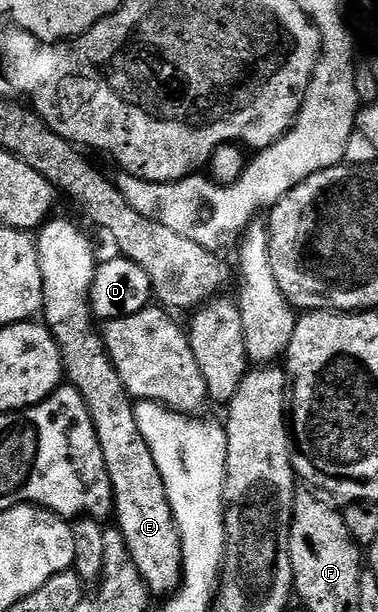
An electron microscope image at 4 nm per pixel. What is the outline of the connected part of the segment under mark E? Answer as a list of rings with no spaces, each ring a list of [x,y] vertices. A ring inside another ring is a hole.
[[[57,216],[45,221],[38,228],[37,245],[43,281],[41,318],[59,346],[66,381],[74,386],[89,408],[89,416],[93,420],[93,428],[101,444],[101,452],[105,456],[111,491],[115,497],[113,518],[119,521],[116,522],[117,529],[122,532],[125,544],[129,548],[129,556],[133,556],[133,564],[137,564],[137,572],[141,572],[148,590],[155,596],[159,594],[170,596],[179,589],[179,584],[183,580],[181,536],[175,523],[173,508],[169,504],[169,496],[165,492],[165,480],[161,472],[157,472],[157,460],[153,460],[153,452],[149,452],[149,444],[145,444],[145,436],[141,436],[141,428],[137,428],[135,402],[128,394],[125,384],[121,384],[121,376],[115,371],[111,355],[107,352],[107,345],[103,343],[97,319],[91,312],[91,289],[97,265],[95,246],[91,243],[90,236],[73,219]]]

